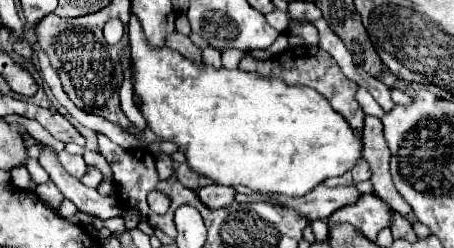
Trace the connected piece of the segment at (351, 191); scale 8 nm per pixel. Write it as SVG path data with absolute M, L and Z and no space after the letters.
M318 185L304 197L288 199L288 197L278 195L278 201L280 201L280 205L292 207L292 209L300 211L302 215L306 215L308 221L314 221L314 219L326 221L328 215L332 215L332 211L338 211L340 207L356 203L356 199L360 199L360 195L362 193L354 185L334 187L334 189L330 189L326 185Z

